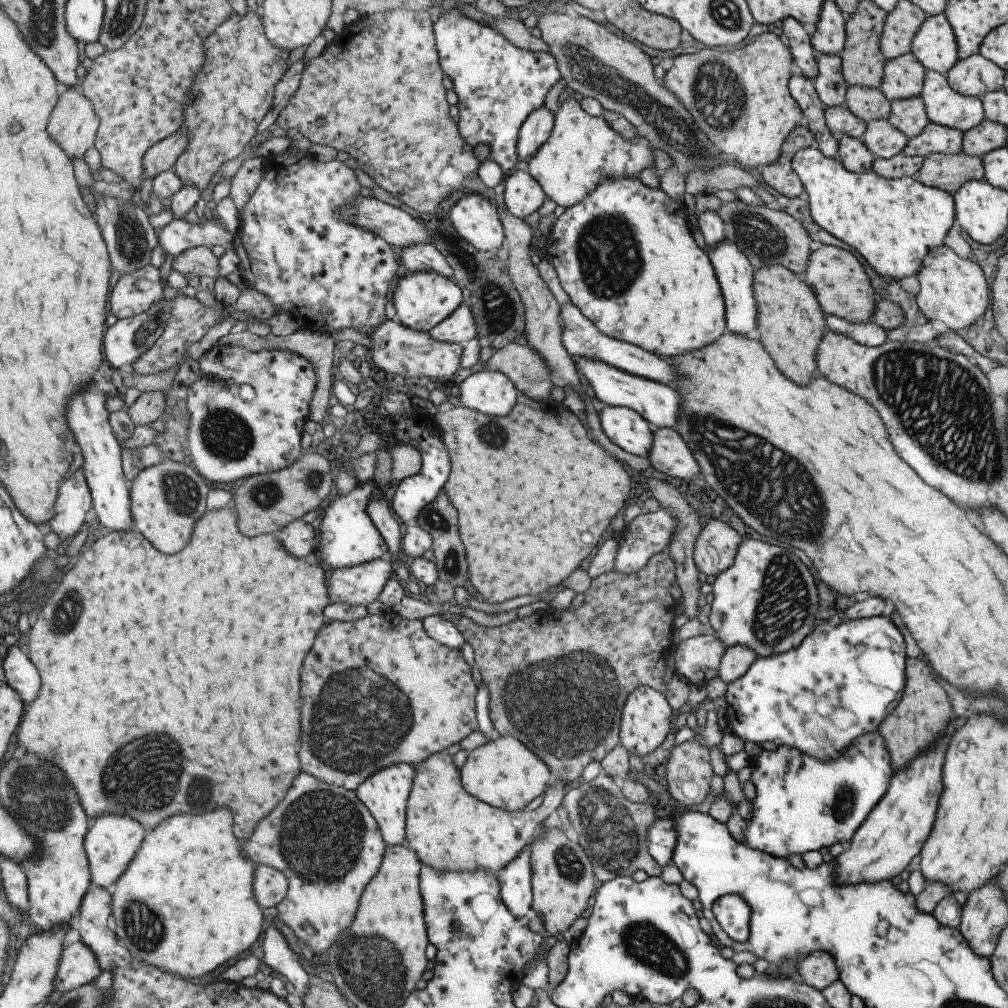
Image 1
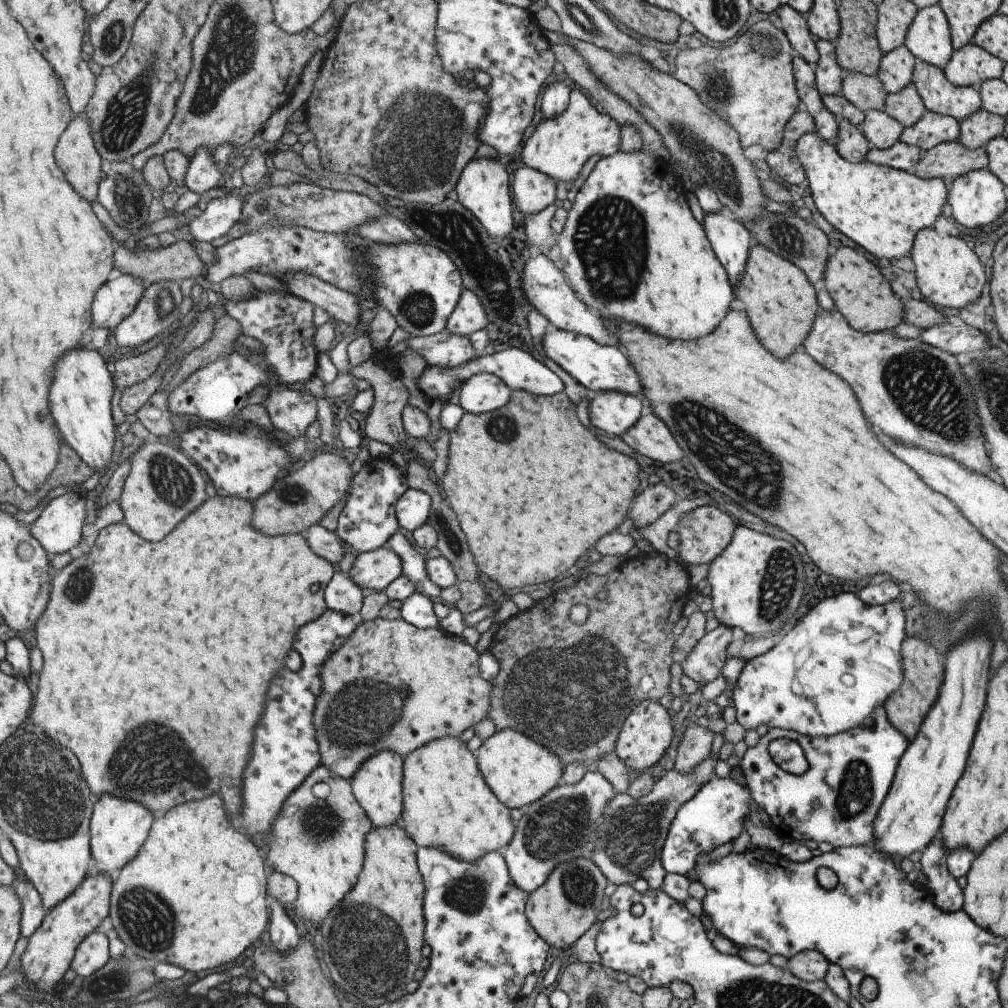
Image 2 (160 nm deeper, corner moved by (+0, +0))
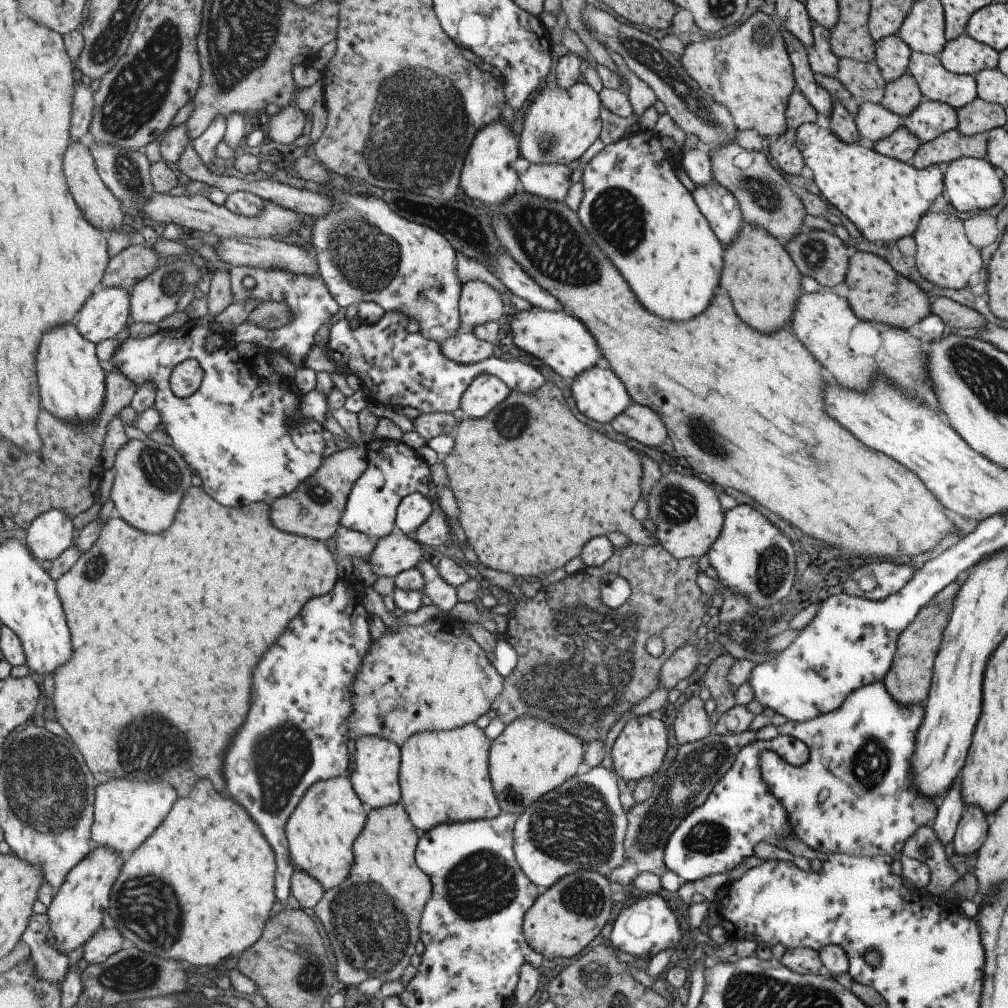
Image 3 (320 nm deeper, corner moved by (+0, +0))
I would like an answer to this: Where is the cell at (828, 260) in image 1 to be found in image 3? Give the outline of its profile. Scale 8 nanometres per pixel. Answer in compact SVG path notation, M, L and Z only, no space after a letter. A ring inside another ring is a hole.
M851 251L846 278L847 302L856 317L889 326L909 330L930 314L932 298L919 288L915 281L899 274L880 256L865 251Z

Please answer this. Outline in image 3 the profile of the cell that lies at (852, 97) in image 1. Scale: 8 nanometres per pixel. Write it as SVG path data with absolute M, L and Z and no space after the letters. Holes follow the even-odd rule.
M841 57L833 77L851 93L851 96L880 104L885 82L874 61L857 62Z

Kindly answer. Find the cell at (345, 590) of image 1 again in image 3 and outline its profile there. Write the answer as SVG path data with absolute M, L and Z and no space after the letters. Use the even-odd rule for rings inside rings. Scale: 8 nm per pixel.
M402 534L381 537L370 552L367 562L378 577L395 576L401 571L412 569L422 561L423 552L415 539Z

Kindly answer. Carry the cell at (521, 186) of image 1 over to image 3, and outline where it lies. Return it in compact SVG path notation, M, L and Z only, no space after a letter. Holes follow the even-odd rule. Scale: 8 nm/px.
M549 163L529 165L523 175L518 178L524 191L552 201L562 201L567 190L576 179L574 171L568 165Z

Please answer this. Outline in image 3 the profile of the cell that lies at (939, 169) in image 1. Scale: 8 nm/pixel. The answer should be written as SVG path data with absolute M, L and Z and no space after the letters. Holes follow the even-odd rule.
M956 128L948 130L933 140L921 142L909 164L922 169L930 164L943 167L961 157L983 159L986 156L986 136L985 131L963 136Z

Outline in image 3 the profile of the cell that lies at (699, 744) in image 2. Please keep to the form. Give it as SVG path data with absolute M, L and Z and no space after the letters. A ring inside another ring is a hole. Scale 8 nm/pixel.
M691 695L678 708L679 712L673 718L673 732L680 746L702 739L710 732L703 704L704 701L699 699L698 695Z

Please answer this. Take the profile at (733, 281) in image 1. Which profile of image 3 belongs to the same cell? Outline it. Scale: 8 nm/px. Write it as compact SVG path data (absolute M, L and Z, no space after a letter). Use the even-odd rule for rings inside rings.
M715 177L706 185L695 185L690 193L723 248L732 243L743 222L737 199Z

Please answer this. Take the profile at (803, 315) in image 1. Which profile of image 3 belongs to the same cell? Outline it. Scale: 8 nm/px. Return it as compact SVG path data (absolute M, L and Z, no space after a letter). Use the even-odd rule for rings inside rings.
M743 221L732 243L724 246L718 285L728 294L736 315L760 333L789 326L792 308L802 292L799 279L800 272L779 240L755 223Z

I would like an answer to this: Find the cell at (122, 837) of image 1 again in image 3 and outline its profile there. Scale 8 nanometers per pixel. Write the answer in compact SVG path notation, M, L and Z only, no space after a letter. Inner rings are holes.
M111 779L96 788L92 839L129 857L165 822L177 802L177 790L169 781Z

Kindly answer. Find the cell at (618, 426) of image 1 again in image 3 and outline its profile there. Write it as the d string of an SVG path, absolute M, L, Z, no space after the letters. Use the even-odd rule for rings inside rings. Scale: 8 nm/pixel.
M606 364L593 365L576 374L570 392L577 410L595 422L610 422L631 403L623 383Z

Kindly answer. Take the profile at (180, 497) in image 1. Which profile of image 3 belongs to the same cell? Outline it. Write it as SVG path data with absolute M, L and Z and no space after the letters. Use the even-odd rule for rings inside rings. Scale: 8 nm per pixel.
M149 438L145 441L131 439L117 451L113 470L113 513L145 532L165 532L175 522L183 497L192 487L191 465L185 462L175 446L158 444Z

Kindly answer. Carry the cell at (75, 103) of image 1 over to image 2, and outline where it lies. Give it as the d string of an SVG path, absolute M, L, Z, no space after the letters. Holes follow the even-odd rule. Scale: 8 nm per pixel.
M74 114L69 122L69 128L59 140L59 156L57 162L67 172L73 188L89 202L98 202L99 184L102 180L102 156L99 154L98 145L94 140L93 128L87 114Z

